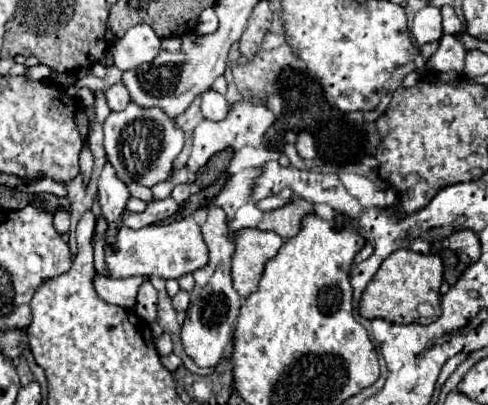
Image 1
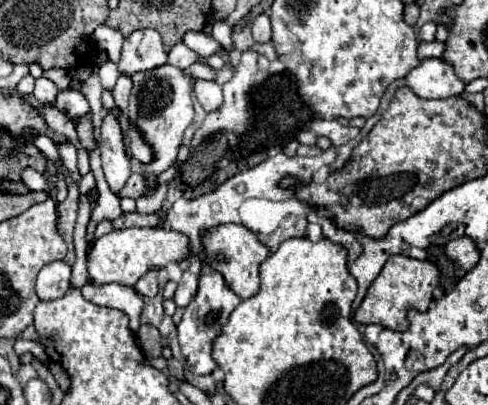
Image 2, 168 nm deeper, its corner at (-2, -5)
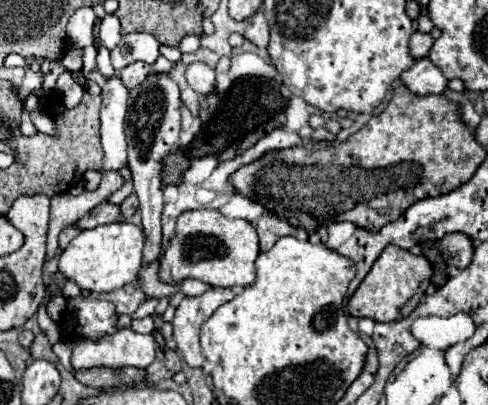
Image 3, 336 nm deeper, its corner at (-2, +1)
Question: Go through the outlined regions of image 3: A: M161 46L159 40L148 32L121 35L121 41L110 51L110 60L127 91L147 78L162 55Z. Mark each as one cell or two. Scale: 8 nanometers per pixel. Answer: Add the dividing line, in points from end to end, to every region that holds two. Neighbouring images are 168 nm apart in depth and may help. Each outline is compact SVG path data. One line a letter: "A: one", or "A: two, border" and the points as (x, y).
A: two, border (151, 67), (147, 63), (135, 61), (122, 67), (116, 73)

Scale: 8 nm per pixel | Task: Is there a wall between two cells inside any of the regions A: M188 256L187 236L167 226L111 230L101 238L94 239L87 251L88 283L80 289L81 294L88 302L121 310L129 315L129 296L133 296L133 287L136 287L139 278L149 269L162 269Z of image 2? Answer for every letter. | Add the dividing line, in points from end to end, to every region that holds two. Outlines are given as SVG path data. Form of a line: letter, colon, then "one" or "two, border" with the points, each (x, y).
A: two, border (88, 283), (101, 285), (113, 282), (132, 287)

